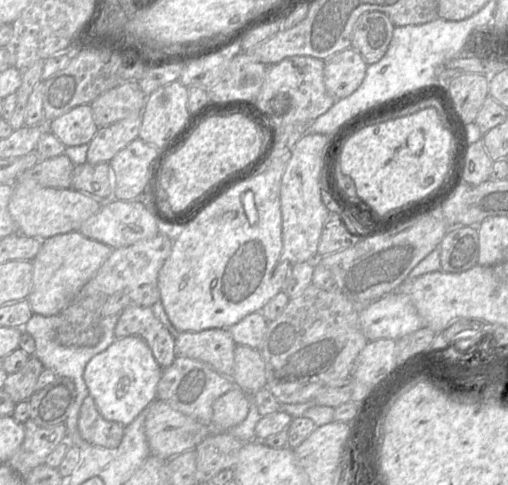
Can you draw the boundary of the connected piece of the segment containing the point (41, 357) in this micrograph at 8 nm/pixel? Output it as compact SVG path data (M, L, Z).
M33 314L23 326L23 331L31 335L35 341L34 356L42 363L44 369L50 369L57 376L70 378L76 388L74 403L81 404L89 396L89 391L84 381L84 370L87 363L97 354L106 350L116 339L114 330L118 315L105 316L100 320L102 337L95 346L63 346L56 341L56 330L60 325L60 315L42 316Z

